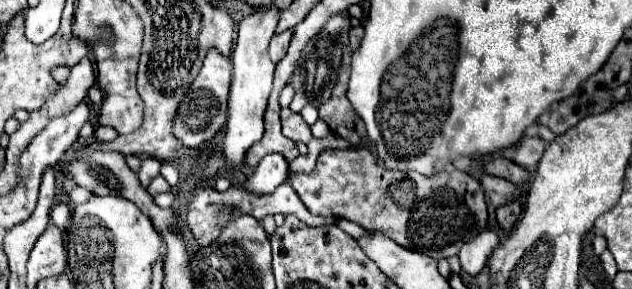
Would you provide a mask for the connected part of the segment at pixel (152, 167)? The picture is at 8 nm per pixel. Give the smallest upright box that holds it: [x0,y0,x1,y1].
[137,158,161,188]

